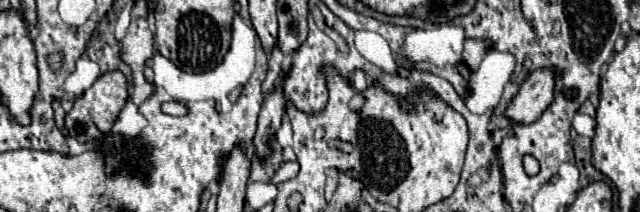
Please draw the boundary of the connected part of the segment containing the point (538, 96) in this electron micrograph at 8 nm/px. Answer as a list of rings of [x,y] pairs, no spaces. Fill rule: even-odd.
[[[536,69],[520,85],[518,93],[510,99],[504,117],[512,123],[534,123],[542,117],[542,111],[552,103],[554,75],[550,69]]]

